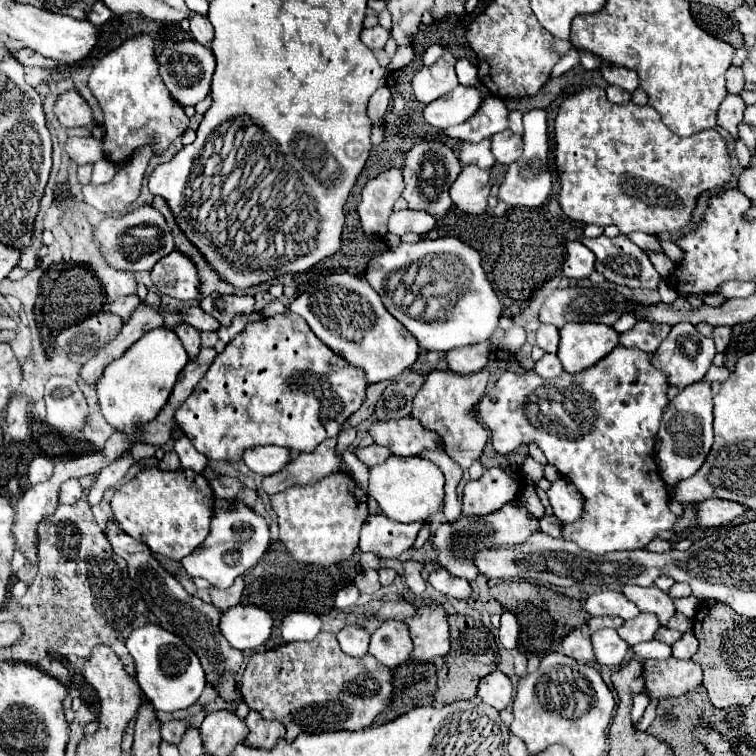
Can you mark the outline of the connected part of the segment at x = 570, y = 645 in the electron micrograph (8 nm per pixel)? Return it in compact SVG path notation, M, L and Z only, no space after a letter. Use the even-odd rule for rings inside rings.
M579 628L571 630L565 638L563 638L563 650L567 656L575 658L577 662L591 662L595 658L595 652L591 648L591 638L585 636Z

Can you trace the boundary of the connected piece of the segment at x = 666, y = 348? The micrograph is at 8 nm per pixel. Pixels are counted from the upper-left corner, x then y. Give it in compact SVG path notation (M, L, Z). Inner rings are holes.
M681 322L681 324L675 324L669 332L669 336L661 342L661 346L655 350L655 358L653 358L653 364L663 370L669 378L669 384L671 386L679 386L679 388L685 388L693 382L699 382L703 380L705 372L709 370L711 366L711 360L715 356L715 344L711 338L703 336L701 332L697 332L697 328L693 324L687 324L687 322Z

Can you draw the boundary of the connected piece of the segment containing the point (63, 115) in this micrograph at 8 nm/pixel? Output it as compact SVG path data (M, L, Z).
M75 90L59 96L55 104L55 114L59 122L67 128L79 128L79 126L93 128L95 126L95 118L93 118L93 110L89 102Z

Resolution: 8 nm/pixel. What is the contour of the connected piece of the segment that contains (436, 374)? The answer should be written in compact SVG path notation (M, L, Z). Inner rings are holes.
M433 370L425 376L423 386L415 394L413 400L413 418L417 418L423 428L433 430L441 436L443 444L447 446L445 452L463 468L467 470L473 460L477 460L483 452L483 446L487 442L487 430L475 420L475 404L485 392L489 380L487 370L479 370L469 376L459 376L451 370Z

